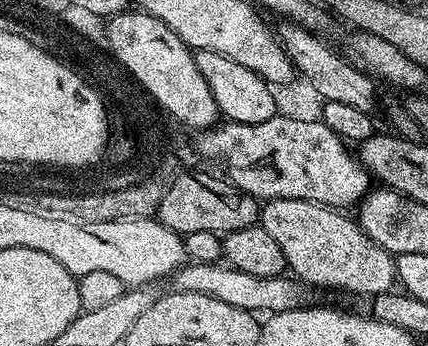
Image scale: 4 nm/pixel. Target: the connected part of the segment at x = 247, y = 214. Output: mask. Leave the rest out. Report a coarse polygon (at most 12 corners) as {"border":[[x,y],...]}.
{"border":[[209,172],[174,175],[155,219],[184,237],[258,223],[256,196]]}

